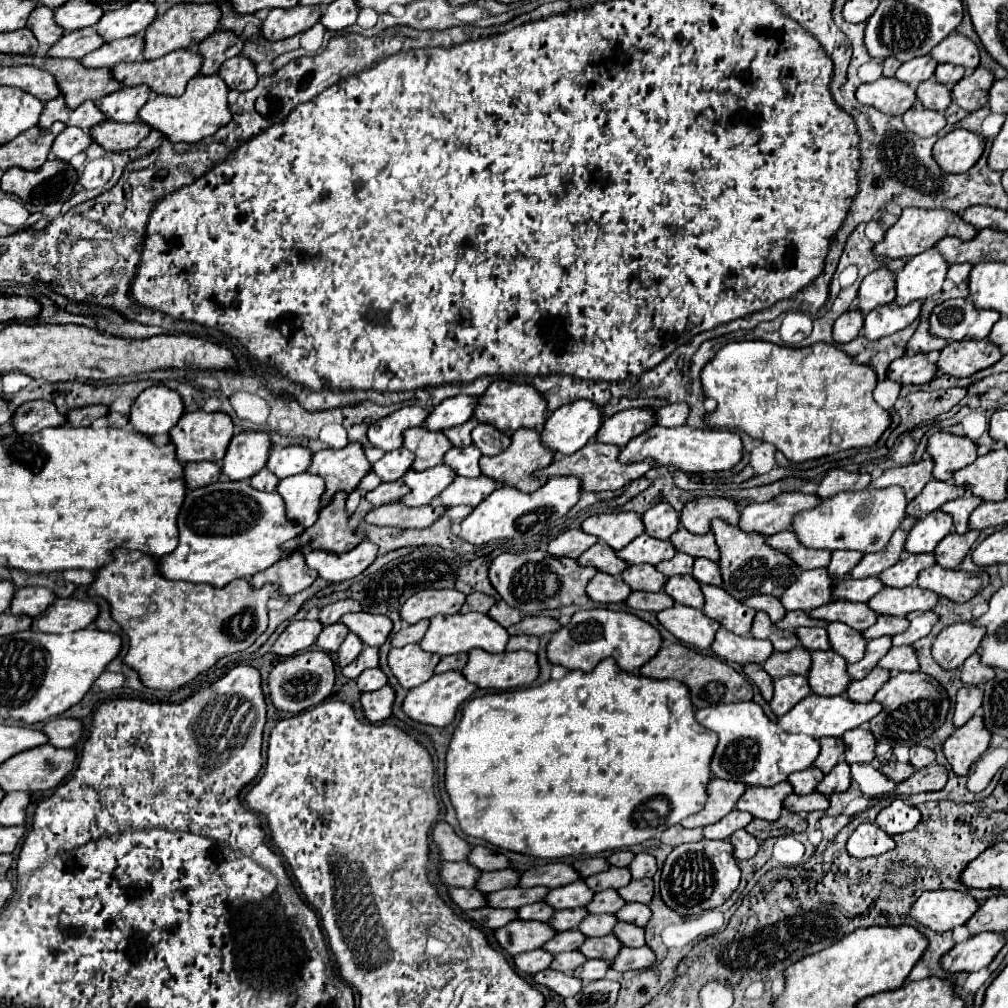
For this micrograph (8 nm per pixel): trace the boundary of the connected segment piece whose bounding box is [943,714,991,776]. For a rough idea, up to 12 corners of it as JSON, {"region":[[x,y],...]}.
{"region":[[973,716],[943,744],[957,776],[987,752],[991,732]]}

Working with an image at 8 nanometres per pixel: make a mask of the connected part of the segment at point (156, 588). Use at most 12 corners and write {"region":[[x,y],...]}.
{"region":[[117,548],[89,596],[147,688],[175,690],[267,628],[275,584],[171,582]]}

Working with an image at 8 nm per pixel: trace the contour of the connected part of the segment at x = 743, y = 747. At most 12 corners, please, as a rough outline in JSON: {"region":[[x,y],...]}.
{"region":[[753,700],[697,710],[713,778],[775,786],[821,744]]}

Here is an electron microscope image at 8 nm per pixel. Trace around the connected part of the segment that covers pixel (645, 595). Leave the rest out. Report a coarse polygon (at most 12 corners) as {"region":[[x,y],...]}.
{"region":[[631,592],[635,610],[661,612],[675,604],[667,592]]}

